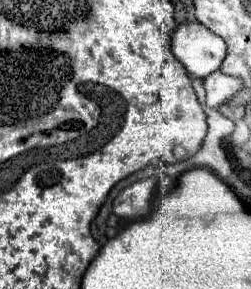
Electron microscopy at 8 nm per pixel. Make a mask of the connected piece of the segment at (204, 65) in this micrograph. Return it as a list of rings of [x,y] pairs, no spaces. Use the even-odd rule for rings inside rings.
[[[181,23],[173,33],[173,53],[185,65],[191,77],[205,79],[221,69],[227,45],[201,23]]]

